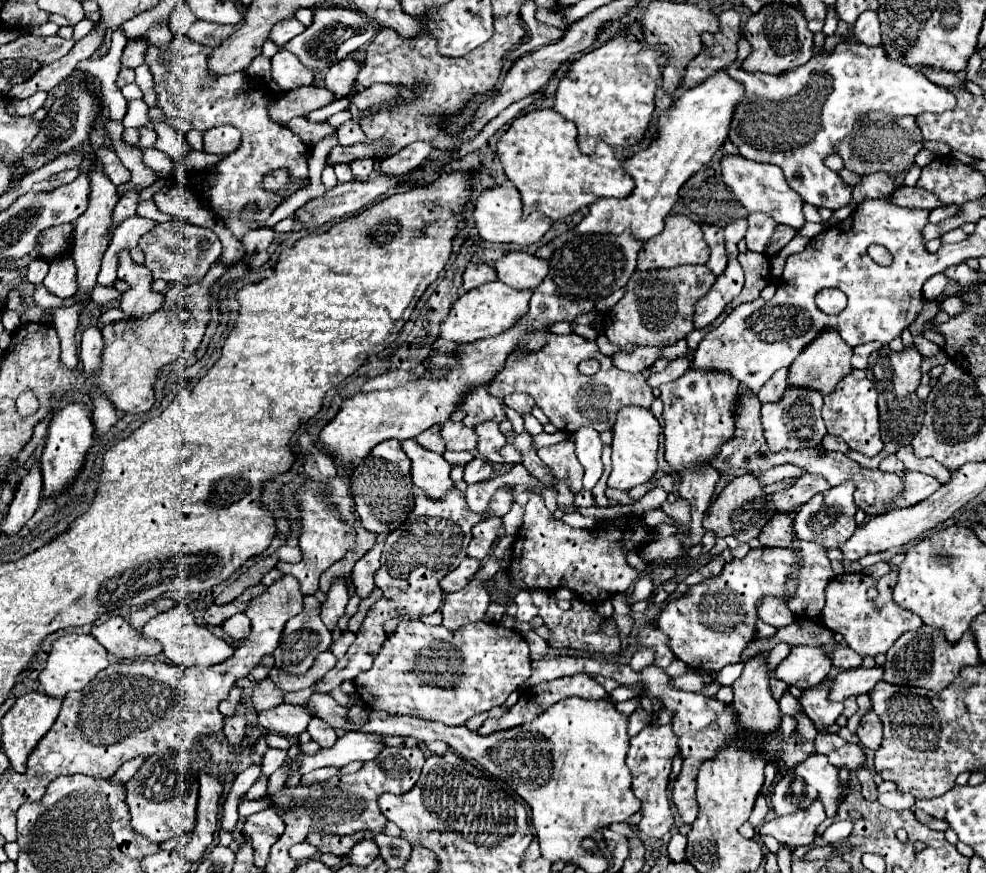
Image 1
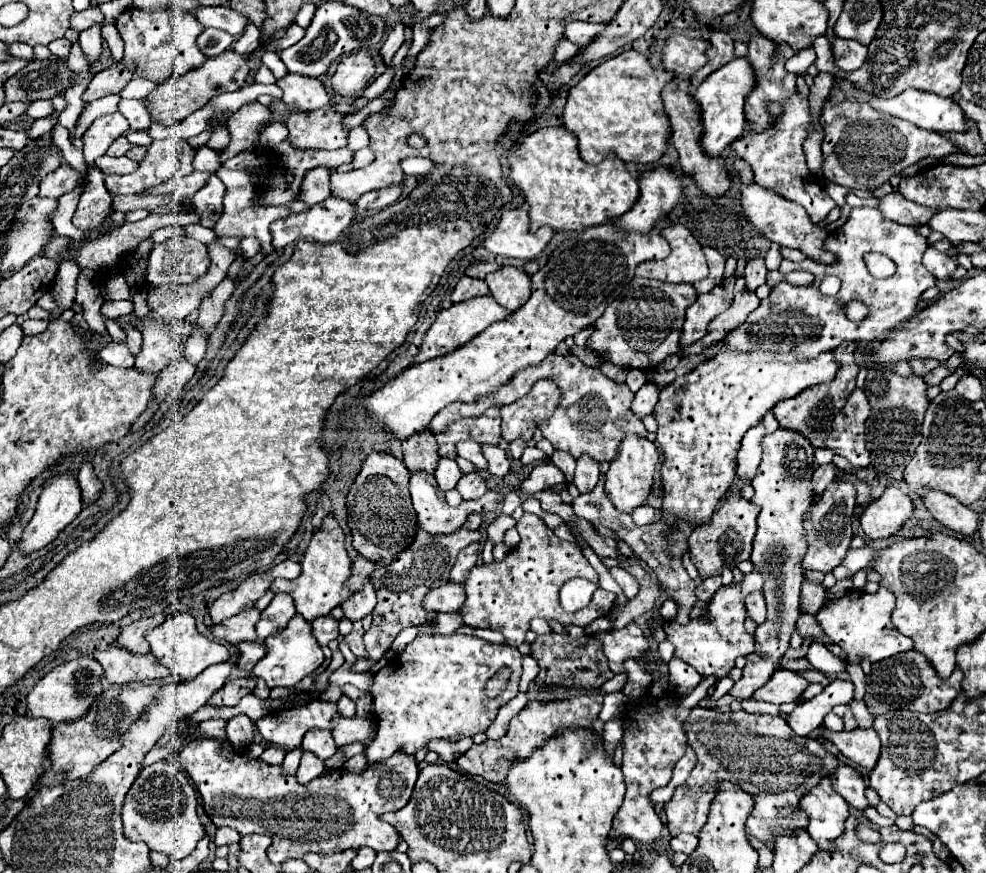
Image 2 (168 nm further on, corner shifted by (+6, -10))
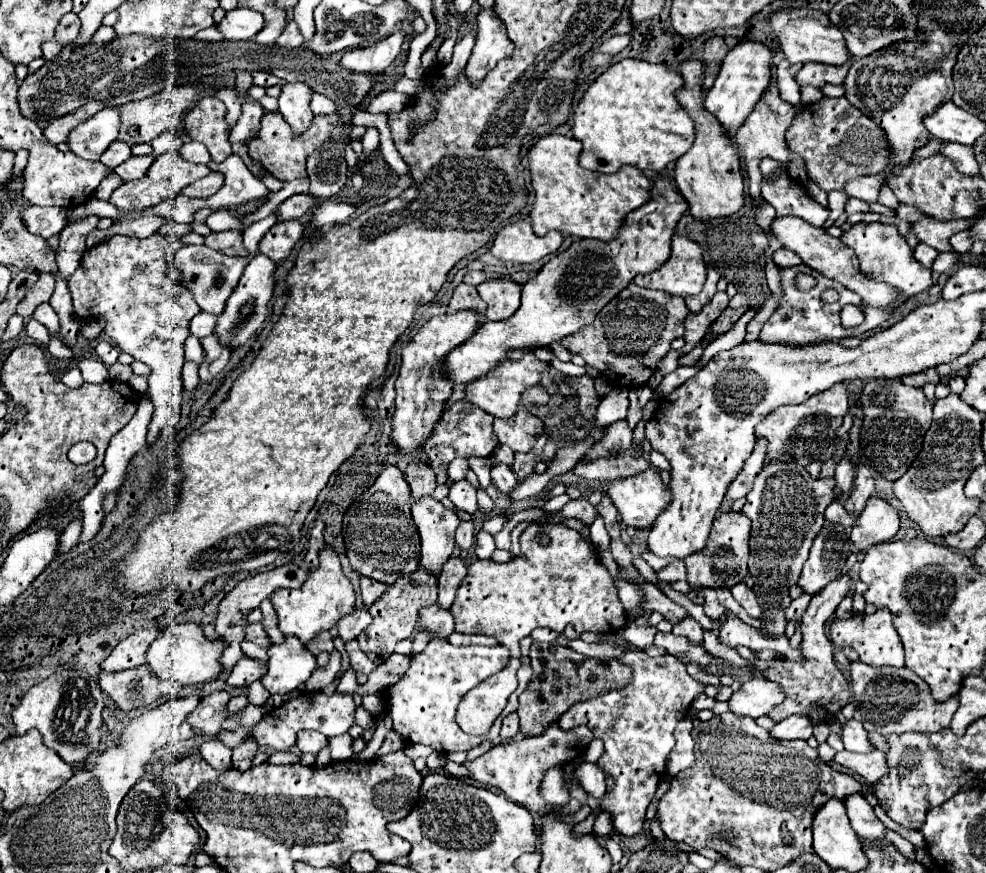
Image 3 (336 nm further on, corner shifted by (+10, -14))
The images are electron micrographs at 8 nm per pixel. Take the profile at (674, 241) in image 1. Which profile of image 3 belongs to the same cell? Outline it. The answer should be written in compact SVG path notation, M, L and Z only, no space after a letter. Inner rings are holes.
M684 236L672 238L672 254L664 266L650 274L638 274L634 284L642 288L662 290L672 296L698 294L706 280L706 264L700 246Z

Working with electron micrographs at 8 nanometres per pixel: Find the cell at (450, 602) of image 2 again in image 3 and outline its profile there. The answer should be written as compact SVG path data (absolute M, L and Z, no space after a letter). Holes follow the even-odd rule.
M432 604L420 610L420 630L432 634L434 638L448 638L454 632L454 618L450 610Z

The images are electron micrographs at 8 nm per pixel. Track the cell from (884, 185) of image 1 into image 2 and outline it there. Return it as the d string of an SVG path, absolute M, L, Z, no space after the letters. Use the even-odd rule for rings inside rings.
M890 192L878 198L878 210L884 218L898 224L926 224L932 216L932 208L906 200L900 192Z

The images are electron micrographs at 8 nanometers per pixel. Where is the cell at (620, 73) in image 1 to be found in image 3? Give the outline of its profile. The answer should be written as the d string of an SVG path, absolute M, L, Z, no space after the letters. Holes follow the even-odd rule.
M644 60L612 64L580 100L574 112L572 134L584 144L580 164L586 170L612 174L630 164L648 172L662 172L694 144L694 120L678 104L674 92L684 86L678 72Z

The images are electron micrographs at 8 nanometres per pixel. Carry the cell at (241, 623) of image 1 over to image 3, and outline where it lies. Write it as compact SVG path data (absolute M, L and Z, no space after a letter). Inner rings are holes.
M248 656L240 658L236 662L236 666L232 668L230 676L226 678L226 684L232 686L232 688L246 688L250 686L254 680L260 680L266 672L266 666L258 660L252 660Z

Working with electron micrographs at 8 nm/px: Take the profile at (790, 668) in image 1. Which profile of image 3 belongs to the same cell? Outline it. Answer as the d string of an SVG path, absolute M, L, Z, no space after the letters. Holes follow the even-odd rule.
M760 676L760 678L746 680L742 688L736 690L728 700L728 708L736 716L758 718L764 716L774 706L778 706L782 700L784 694L780 692L780 686Z

